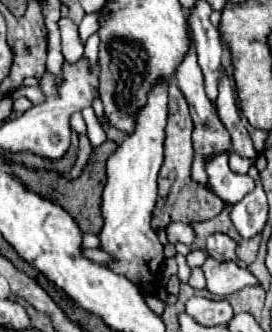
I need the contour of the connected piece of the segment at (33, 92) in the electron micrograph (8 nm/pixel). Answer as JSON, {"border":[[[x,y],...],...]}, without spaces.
{"border":[[[25,87],[25,89],[19,89],[19,91],[17,91],[17,97],[21,97],[21,95],[29,97],[29,99],[33,101],[33,105],[39,105],[39,103],[45,101],[45,95],[43,95],[43,91],[41,91],[39,87]]]}

